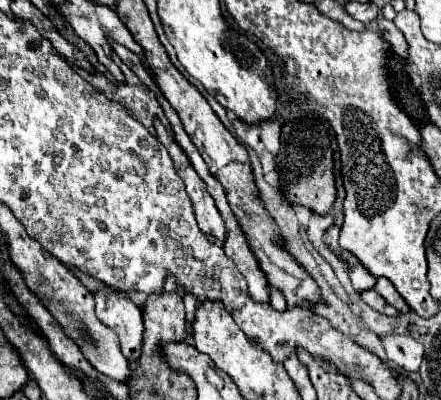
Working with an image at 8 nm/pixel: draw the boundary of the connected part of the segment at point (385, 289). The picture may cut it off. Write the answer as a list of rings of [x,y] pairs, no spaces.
[[[380,277],[380,279],[376,279],[376,285],[374,285],[374,291],[378,291],[394,309],[398,309],[400,313],[408,313],[410,311],[410,307],[408,307],[408,303],[400,297],[400,293],[394,289],[394,285],[388,281],[388,279],[384,279],[384,277]]]

